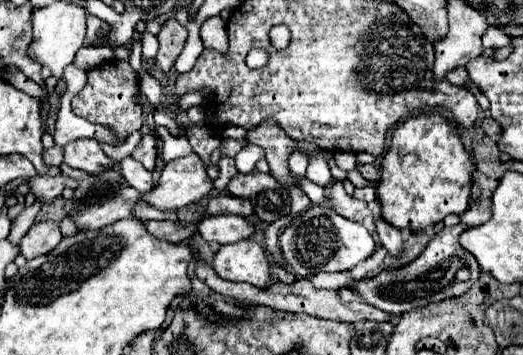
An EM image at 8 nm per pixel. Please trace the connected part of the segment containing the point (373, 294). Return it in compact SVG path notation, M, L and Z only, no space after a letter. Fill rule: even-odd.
M464 224L444 228L428 242L424 252L410 264L402 268L386 268L374 278L364 278L364 280L350 278L346 282L346 288L358 294L364 302L388 314L402 314L402 312L410 312L416 308L424 308L432 302L442 302L448 298L464 296L470 290L470 286L478 282L482 270L478 262L474 260L474 256L458 244L458 236L462 230L466 230ZM426 280L428 280L428 286L426 286Z

